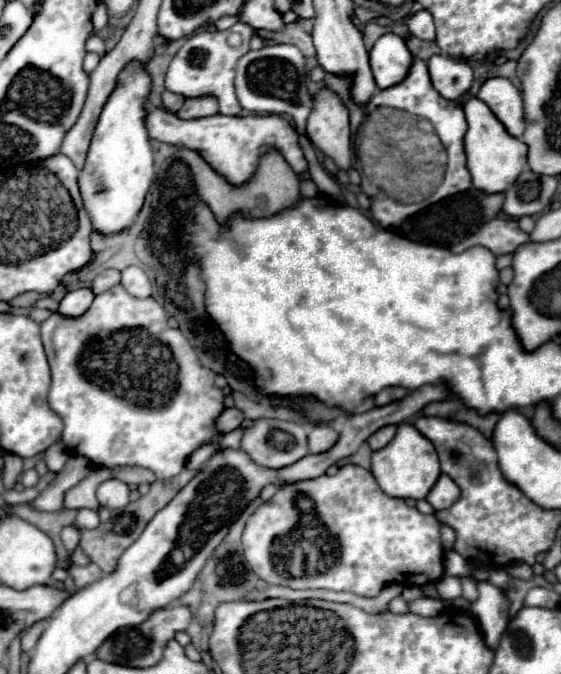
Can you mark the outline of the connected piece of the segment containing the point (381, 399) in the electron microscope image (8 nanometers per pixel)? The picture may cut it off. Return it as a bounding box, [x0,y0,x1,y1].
[374,387,406,407]

